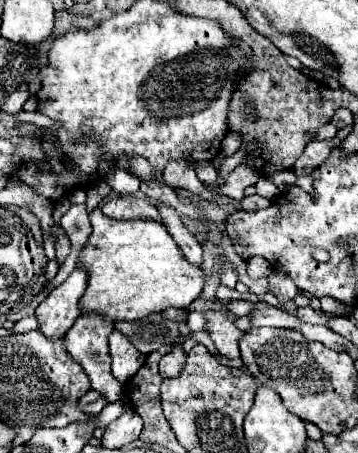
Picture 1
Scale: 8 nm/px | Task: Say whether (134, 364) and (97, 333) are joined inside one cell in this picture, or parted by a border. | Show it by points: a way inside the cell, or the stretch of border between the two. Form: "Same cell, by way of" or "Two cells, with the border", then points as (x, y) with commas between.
Two cells, with the border (114, 329), (112, 330), (110, 337), (108, 338), (109, 351), (112, 359), (111, 371), (114, 375), (114, 378), (124, 385)

